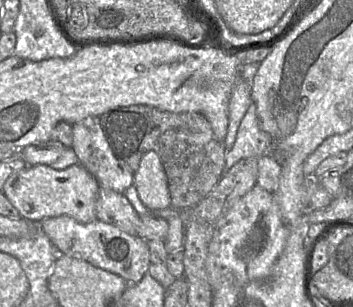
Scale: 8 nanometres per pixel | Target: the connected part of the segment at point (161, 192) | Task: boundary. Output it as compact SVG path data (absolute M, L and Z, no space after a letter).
M153 151L145 153L133 176L141 201L151 212L171 206L167 177L157 153Z

